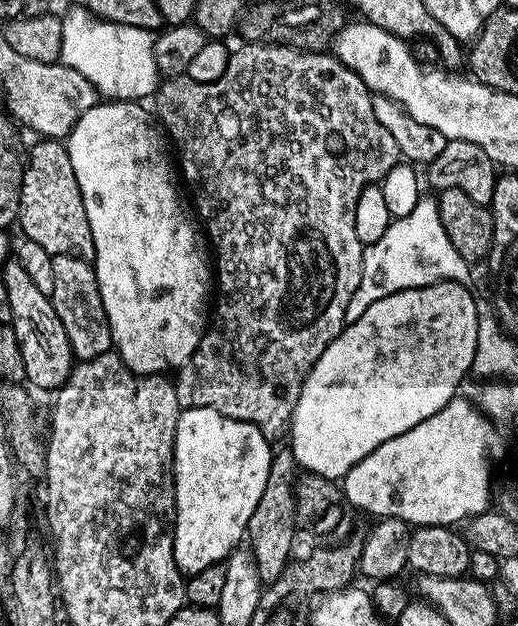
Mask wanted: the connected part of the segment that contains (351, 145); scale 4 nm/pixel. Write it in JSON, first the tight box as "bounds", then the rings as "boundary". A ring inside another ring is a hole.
{"bounds":[155,44,401,440],"boundary":[[[264,44],[239,46],[238,50],[234,49],[230,53],[227,72],[223,72],[219,80],[211,84],[199,84],[199,80],[182,76],[162,81],[155,91],[156,117],[175,147],[175,158],[179,163],[180,173],[183,178],[185,173],[190,188],[197,193],[196,213],[199,218],[201,213],[200,221],[215,255],[215,309],[195,352],[176,371],[175,385],[177,399],[183,408],[190,406],[215,408],[215,412],[223,416],[255,424],[255,428],[259,428],[259,432],[263,432],[265,438],[276,440],[280,434],[282,437],[286,433],[305,377],[309,375],[319,356],[323,356],[323,352],[340,336],[347,325],[345,320],[347,304],[351,304],[359,288],[363,268],[363,247],[359,236],[355,236],[355,204],[359,204],[359,196],[365,186],[374,180],[385,178],[387,172],[391,172],[391,168],[399,164],[401,153],[391,132],[387,132],[387,128],[383,128],[383,124],[375,120],[374,95],[369,87],[363,84],[363,80],[354,70],[344,66],[332,53],[302,52],[291,46]]]}

